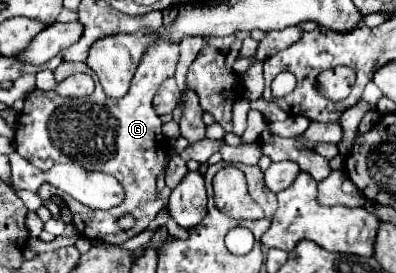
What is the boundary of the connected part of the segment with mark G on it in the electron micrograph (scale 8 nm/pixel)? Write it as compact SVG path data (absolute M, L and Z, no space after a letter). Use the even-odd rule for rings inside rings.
M166 38L154 40L150 48L144 52L140 66L134 74L130 92L120 100L110 100L102 92L102 86L94 77L85 62L64 61L56 70L54 78L64 80L74 72L91 75L95 82L95 89L86 98L62 98L54 92L34 90L24 104L22 116L16 128L16 152L22 154L30 164L40 170L50 170L54 164L72 162L80 164L82 168L94 168L104 174L114 176L126 190L126 198L120 206L110 210L82 210L82 204L70 200L64 192L56 190L52 184L42 184L38 188L38 196L48 200L50 196L60 196L64 204L70 208L74 216L76 230L88 240L104 240L122 244L128 238L140 234L154 216L166 206L170 190L158 192L156 178L164 168L166 154L168 154L168 140L162 136L162 120L152 108L152 98L158 92L160 84L174 76L176 62L180 56L180 44L168 42ZM130 214L134 218L134 226L130 230L120 230L116 224L120 216Z

